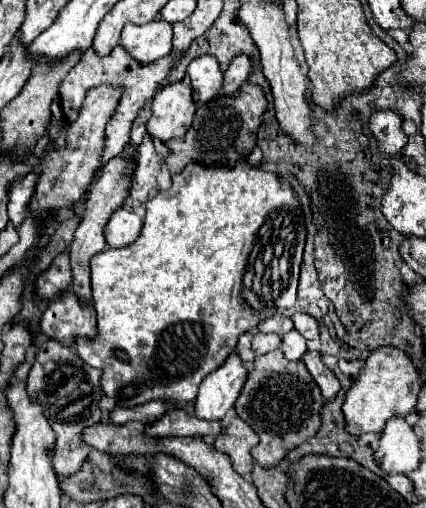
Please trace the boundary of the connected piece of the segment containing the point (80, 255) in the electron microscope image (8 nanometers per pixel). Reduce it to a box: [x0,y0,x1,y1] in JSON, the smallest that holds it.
[70,152,130,302]

